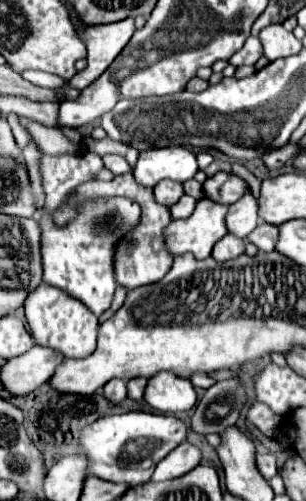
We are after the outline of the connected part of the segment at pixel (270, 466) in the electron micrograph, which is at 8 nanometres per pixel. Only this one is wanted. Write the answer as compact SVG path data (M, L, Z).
M267 452L267 454L257 454L257 468L261 470L261 474L265 476L265 480L271 480L277 472L279 472L279 466L277 466L277 460L275 460L275 454L273 452Z

